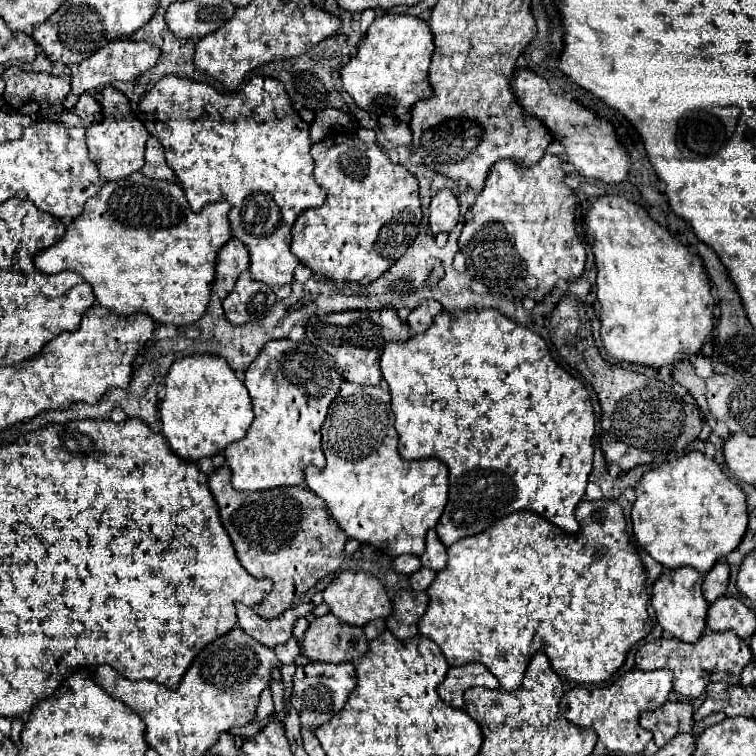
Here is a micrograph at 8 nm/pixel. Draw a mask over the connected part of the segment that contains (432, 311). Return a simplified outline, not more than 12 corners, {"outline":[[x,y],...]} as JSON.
{"outline":[[425,300],[407,318],[411,334],[425,332],[443,306]]}

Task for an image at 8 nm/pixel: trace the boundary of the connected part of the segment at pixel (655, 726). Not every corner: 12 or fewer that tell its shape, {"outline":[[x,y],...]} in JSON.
{"outline":[[667,702],[641,714],[657,748],[695,730],[689,702]]}

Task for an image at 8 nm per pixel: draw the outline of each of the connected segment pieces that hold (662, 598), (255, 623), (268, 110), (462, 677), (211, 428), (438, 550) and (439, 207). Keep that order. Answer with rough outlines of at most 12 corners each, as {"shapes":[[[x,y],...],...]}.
{"shapes":[[[695,568],[661,574],[651,604],[663,630],[691,644],[709,604]],[[313,602],[263,620],[253,608],[237,604],[237,624],[267,648],[285,644],[297,618]],[[163,76],[135,114],[193,212],[233,204],[251,276],[291,284],[327,192],[283,84]],[[483,664],[449,668],[439,696],[461,708],[473,686],[497,690],[499,680]],[[221,356],[173,362],[163,436],[199,462],[241,440],[249,392]],[[433,528],[421,564],[435,572],[447,566],[447,548]],[[449,188],[431,198],[429,228],[451,232],[459,200]]]}

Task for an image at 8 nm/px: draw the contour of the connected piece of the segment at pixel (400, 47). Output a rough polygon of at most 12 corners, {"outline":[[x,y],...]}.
{"outline":[[385,12],[341,70],[359,108],[401,116],[433,94],[429,24]]}

